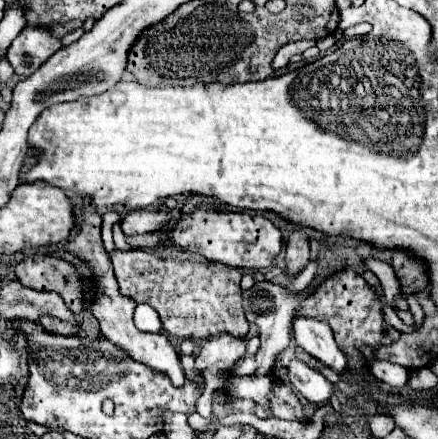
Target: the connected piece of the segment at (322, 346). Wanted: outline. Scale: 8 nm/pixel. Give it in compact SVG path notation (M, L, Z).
M296 317L294 319L294 339L296 343L322 361L326 367L330 367L336 373L346 373L346 355L338 349L334 335L330 333L328 325L318 319L308 317Z

